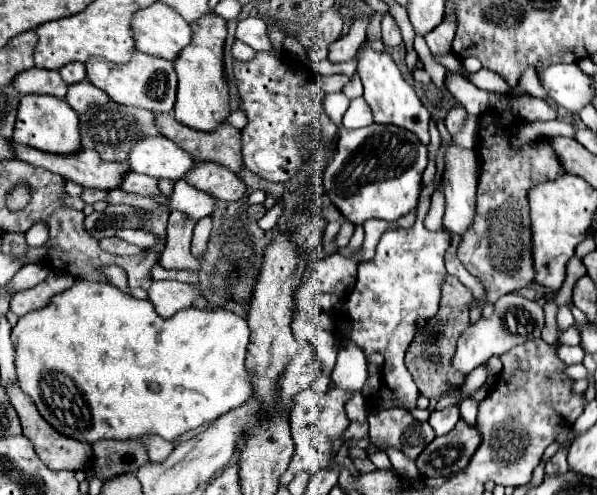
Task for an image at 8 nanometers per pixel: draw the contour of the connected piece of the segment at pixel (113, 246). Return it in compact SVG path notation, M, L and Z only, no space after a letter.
M102 238L100 240L100 248L104 250L104 252L110 252L110 254L140 254L142 250L138 248L138 246L132 246L132 244L128 244L128 242L124 242L122 238Z

